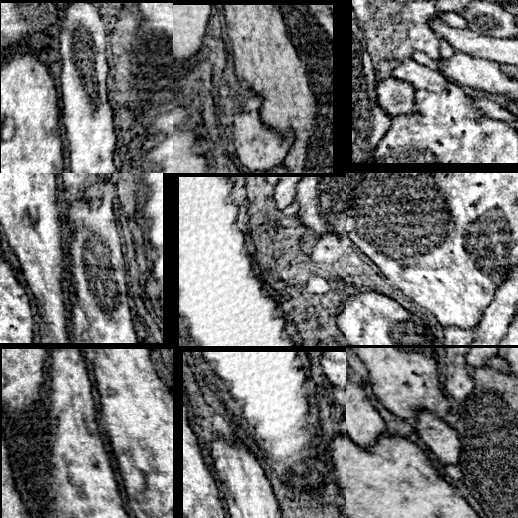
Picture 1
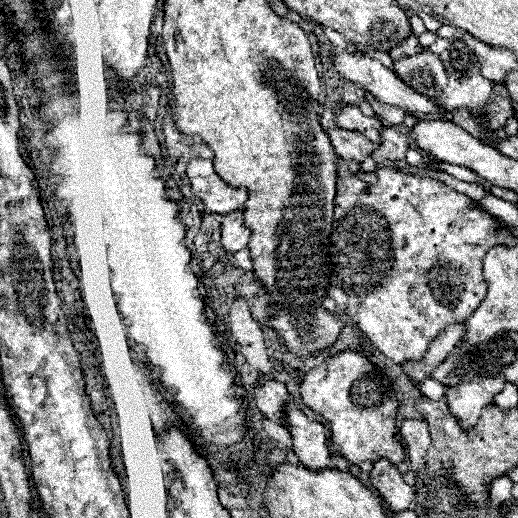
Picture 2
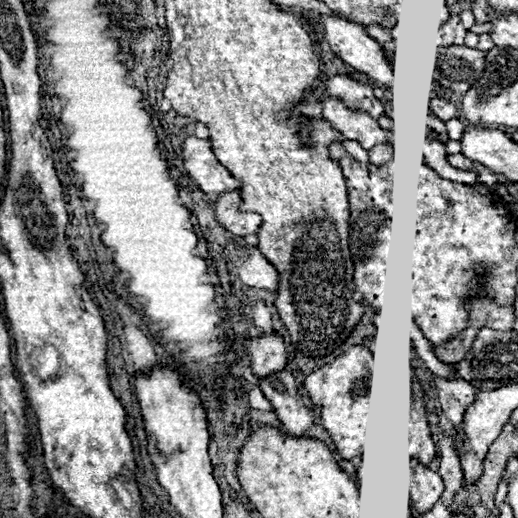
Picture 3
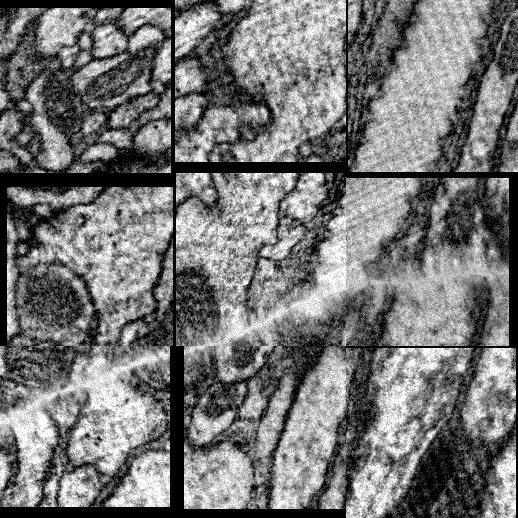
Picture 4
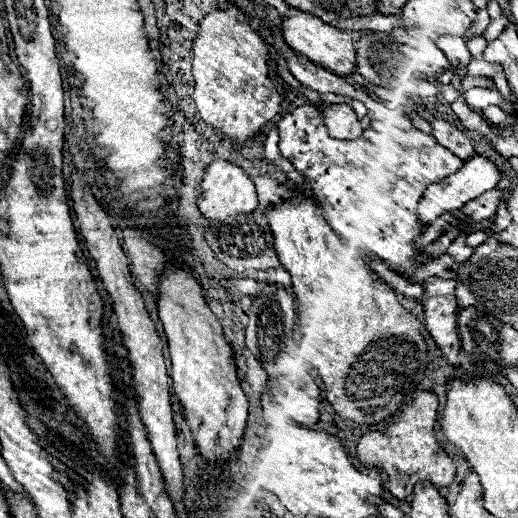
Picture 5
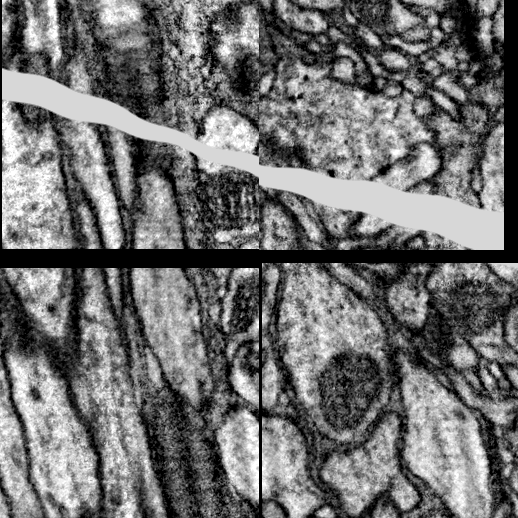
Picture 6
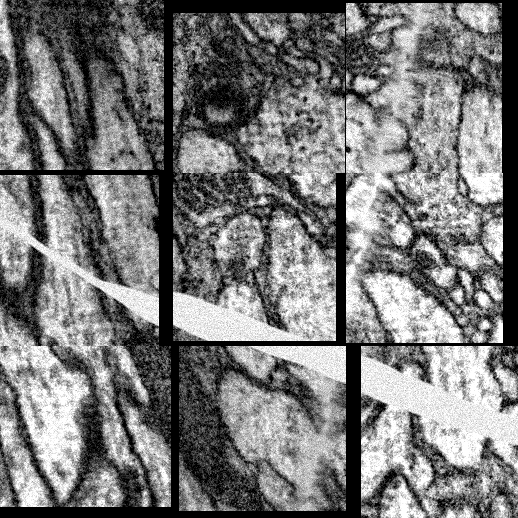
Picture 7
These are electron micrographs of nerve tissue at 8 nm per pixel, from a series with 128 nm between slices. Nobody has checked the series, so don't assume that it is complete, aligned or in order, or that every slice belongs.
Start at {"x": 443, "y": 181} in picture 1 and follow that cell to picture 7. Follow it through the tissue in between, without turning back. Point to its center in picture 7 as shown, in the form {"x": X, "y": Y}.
{"x": 325, "y": 148}

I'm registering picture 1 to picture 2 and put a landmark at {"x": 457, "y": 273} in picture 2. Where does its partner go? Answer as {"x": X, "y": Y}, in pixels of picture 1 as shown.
{"x": 496, "y": 229}

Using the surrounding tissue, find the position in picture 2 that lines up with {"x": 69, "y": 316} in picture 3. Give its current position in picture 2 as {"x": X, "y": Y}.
{"x": 46, "y": 345}

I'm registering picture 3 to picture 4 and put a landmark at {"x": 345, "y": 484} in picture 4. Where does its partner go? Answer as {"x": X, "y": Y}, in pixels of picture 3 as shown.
{"x": 133, "y": 456}

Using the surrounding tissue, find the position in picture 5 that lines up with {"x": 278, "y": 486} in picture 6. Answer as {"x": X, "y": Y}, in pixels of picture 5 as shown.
{"x": 317, "y": 484}

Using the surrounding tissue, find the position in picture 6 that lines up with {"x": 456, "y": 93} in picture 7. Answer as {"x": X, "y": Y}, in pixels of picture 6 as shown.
{"x": 481, "y": 113}

